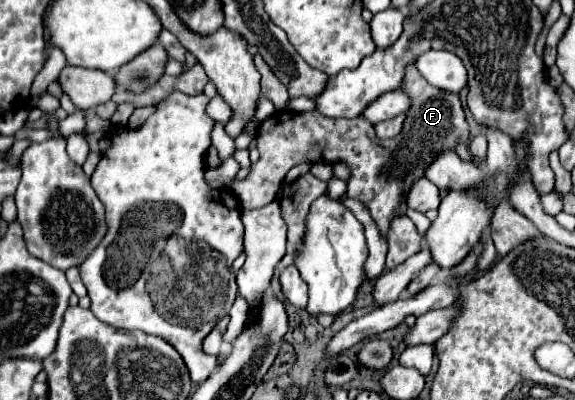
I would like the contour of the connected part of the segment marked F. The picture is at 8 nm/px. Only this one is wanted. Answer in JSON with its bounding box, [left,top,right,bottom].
[231,65,469,233]

